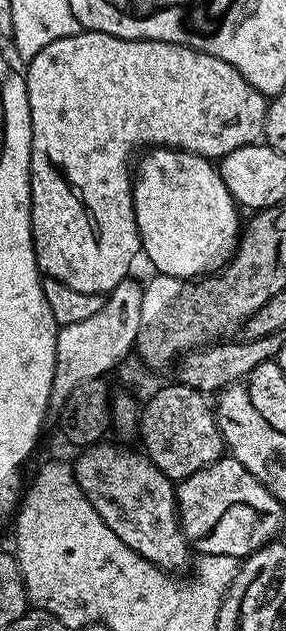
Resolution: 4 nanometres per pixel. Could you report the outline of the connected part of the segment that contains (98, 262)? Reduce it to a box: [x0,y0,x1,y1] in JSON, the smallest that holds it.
[25,29,268,294]

